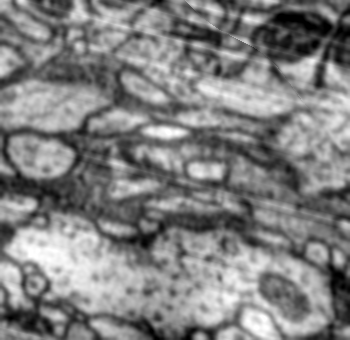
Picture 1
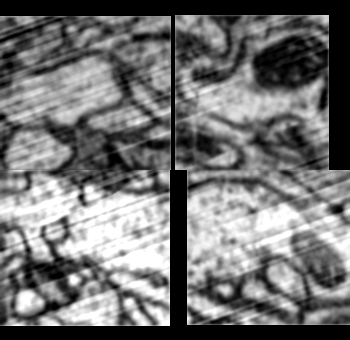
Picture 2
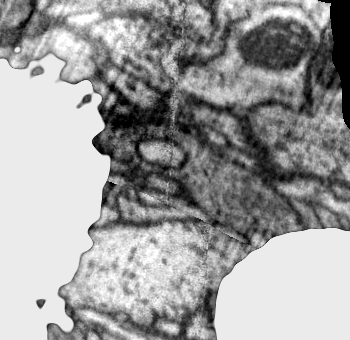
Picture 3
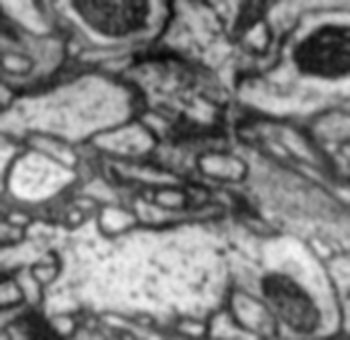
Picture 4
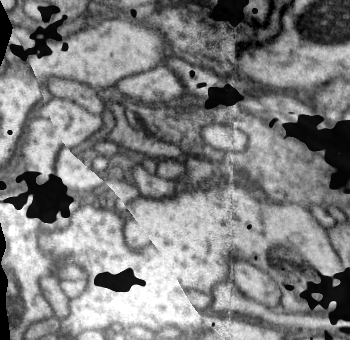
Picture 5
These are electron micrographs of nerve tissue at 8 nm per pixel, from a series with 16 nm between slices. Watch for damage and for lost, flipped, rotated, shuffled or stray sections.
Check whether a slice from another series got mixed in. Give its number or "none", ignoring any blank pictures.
none

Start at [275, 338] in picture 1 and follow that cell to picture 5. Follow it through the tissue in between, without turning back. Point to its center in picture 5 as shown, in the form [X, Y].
[255, 285]

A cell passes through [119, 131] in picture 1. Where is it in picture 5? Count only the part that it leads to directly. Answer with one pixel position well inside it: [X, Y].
[162, 85]

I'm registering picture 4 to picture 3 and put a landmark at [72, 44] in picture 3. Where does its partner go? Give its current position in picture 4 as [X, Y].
[105, 90]

